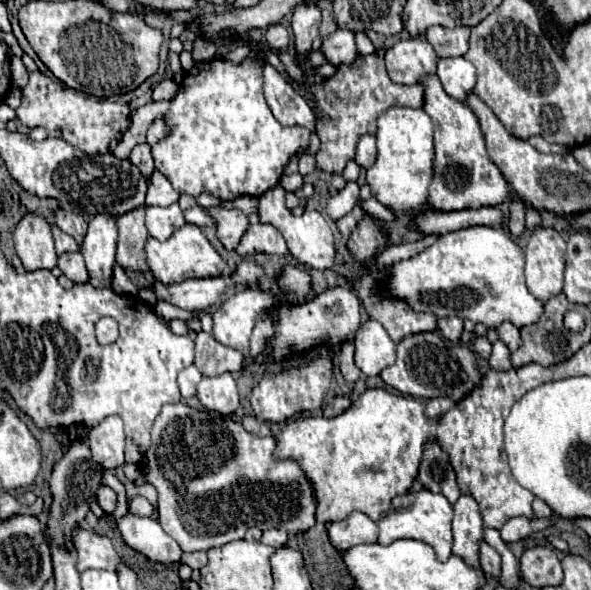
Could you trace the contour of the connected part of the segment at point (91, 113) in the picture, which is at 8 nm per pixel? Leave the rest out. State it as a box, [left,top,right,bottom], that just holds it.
[16,71,130,155]

